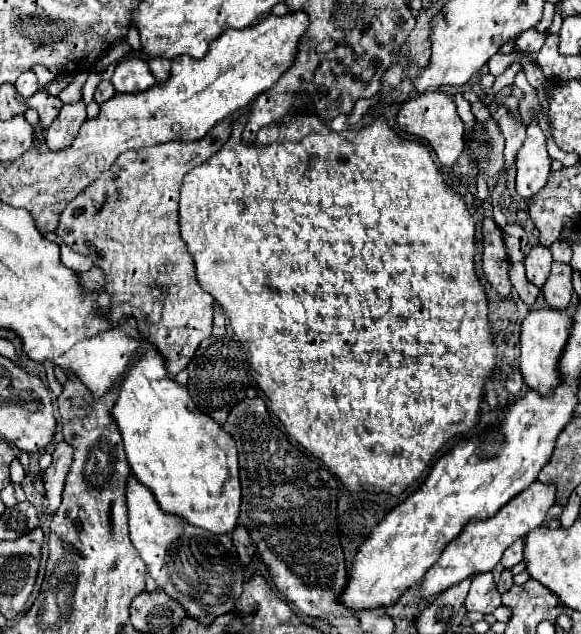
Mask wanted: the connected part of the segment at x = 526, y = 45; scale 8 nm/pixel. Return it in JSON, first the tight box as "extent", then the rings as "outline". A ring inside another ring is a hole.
{"extent":[516,29,544,51],"outline":[[[528,29],[516,39],[518,51],[540,51],[542,45],[544,45],[544,35],[538,33],[536,29]]]}

